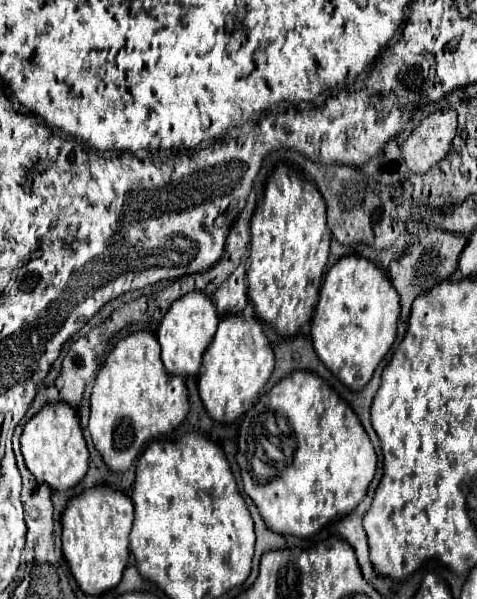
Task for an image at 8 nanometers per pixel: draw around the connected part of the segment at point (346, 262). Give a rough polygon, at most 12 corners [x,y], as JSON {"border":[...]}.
{"border":[[346,255],[312,317],[320,361],[360,391],[396,339],[384,271]]}

